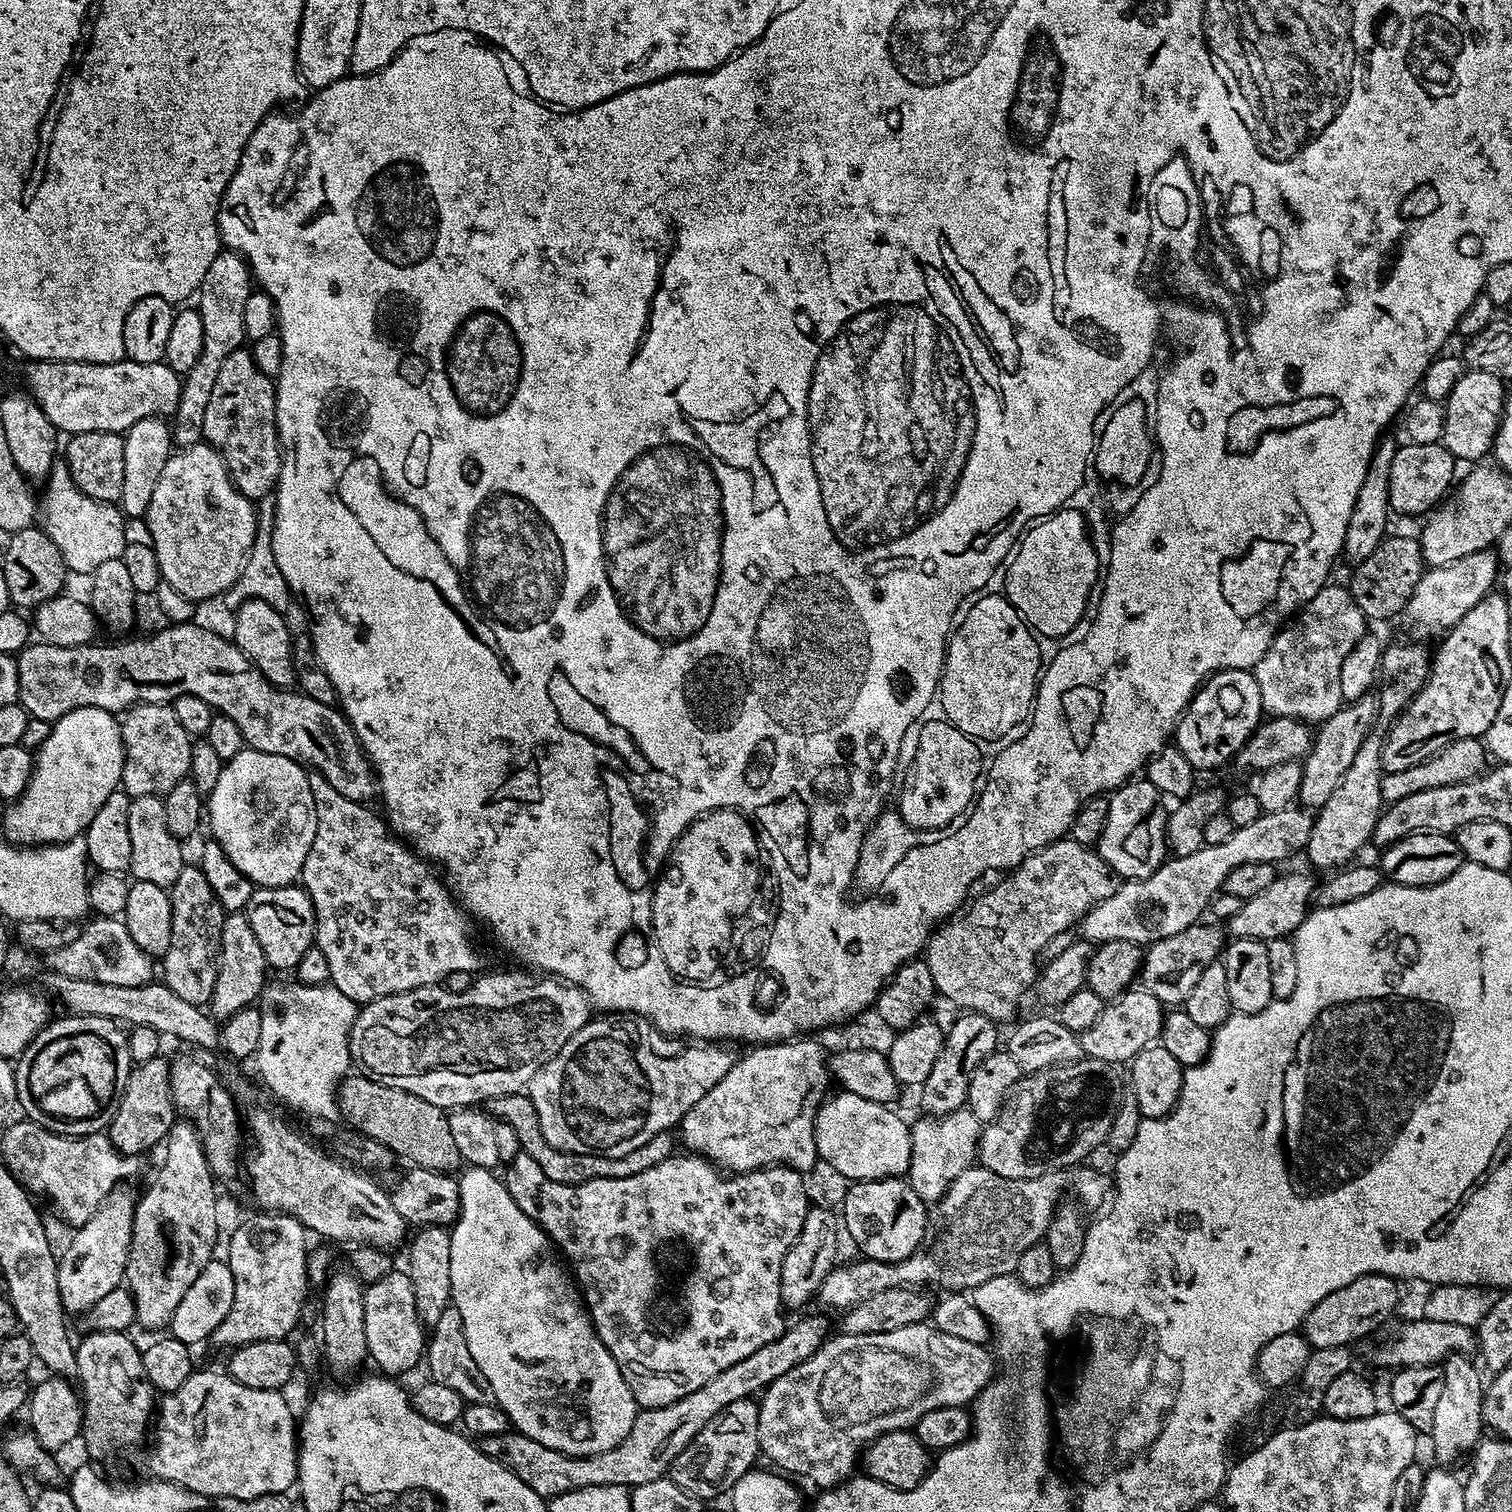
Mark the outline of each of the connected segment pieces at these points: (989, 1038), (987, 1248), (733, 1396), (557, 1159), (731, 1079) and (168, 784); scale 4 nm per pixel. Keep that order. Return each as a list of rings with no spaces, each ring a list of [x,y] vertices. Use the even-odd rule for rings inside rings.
[[[965,1011],[957,1015],[952,1025],[947,1026],[941,1050],[928,1074],[920,1086],[920,1106],[925,1115],[932,1118],[947,1116],[965,1107],[968,1098],[969,1080],[973,1070],[982,1060],[994,1054],[998,1042],[998,1024],[982,1013]]]
[[[1083,1168],[1076,1170],[1081,1172],[1057,1170],[1025,1180],[995,1177],[989,1188],[978,1189],[961,1206],[960,1217],[949,1228],[942,1229],[933,1240],[931,1237],[921,1244],[908,1259],[901,1260],[899,1264],[883,1264],[881,1260],[860,1258],[857,1264],[841,1263],[833,1268],[822,1282],[818,1293],[819,1303],[824,1303],[828,1308],[847,1310],[870,1298],[870,1294],[878,1290],[905,1286],[931,1286],[933,1289],[946,1288],[944,1290],[949,1293],[963,1293],[995,1276],[1015,1273],[1022,1254],[1033,1251],[1039,1245],[1036,1243],[1039,1240],[1041,1243],[1047,1237],[1048,1226],[1062,1200],[1060,1195],[1071,1184],[1082,1203],[1092,1208],[1099,1206],[1100,1195],[1104,1192],[1100,1176]]]
[[[804,1316],[797,1324],[789,1323],[774,1342],[762,1346],[762,1350],[754,1350],[750,1358],[742,1358],[742,1362],[730,1366],[730,1370],[722,1370],[718,1378],[686,1394],[686,1398],[661,1408],[637,1411],[636,1420],[630,1426],[630,1434],[626,1434],[618,1446],[602,1454],[567,1456],[515,1430],[499,1432],[497,1436],[485,1436],[479,1441],[478,1448],[510,1469],[515,1476],[522,1478],[522,1482],[526,1482],[534,1494],[545,1498],[590,1486],[635,1486],[654,1482],[671,1469],[674,1458],[678,1458],[678,1454],[688,1448],[688,1443],[696,1437],[698,1430],[702,1430],[702,1426],[706,1426],[706,1422],[726,1410],[726,1406],[763,1393],[764,1389],[782,1378],[782,1374],[806,1362],[806,1358],[816,1353],[829,1336],[828,1320],[824,1316]]]
[[[511,1092],[509,1096],[495,1096],[493,1100],[487,1101],[486,1111],[489,1116],[499,1118],[503,1123],[511,1126],[514,1134],[518,1134],[518,1142],[522,1151],[530,1154],[530,1158],[534,1158],[534,1162],[538,1162],[538,1166],[542,1166],[542,1174],[550,1182],[581,1184],[582,1182],[597,1180],[597,1178],[630,1178],[634,1174],[642,1174],[642,1170],[650,1170],[650,1166],[658,1166],[658,1162],[667,1160],[669,1156],[673,1155],[675,1148],[672,1147],[678,1144],[677,1137],[671,1131],[666,1131],[654,1134],[654,1138],[650,1138],[650,1142],[646,1142],[646,1146],[638,1146],[638,1150],[630,1150],[630,1154],[618,1158],[595,1156],[594,1154],[574,1154],[573,1152],[558,1150],[554,1146],[550,1146],[550,1142],[546,1142],[546,1138],[542,1138],[542,1126],[538,1126],[538,1114],[534,1110],[534,1102],[526,1094]]]
[[[793,1038],[745,1052],[726,1078],[680,1119],[679,1139],[689,1153],[703,1156],[732,1174],[773,1166],[808,1174],[818,1164],[816,1109],[824,1103],[824,1091],[830,1085],[826,1051],[816,1038]]]
[[[139,703],[135,708],[129,708],[120,720],[120,733],[124,743],[124,769],[120,783],[129,797],[163,797],[189,775],[194,740],[188,737],[172,706]]]

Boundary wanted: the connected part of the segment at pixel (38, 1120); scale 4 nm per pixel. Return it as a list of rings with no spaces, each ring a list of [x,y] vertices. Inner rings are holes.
[[[64,1014],[61,1020],[49,1022],[15,1061],[19,1111],[35,1124],[41,1124],[46,1130],[60,1136],[89,1136],[95,1132],[104,1132],[118,1110],[118,1102],[132,1067],[134,1061],[128,1049],[128,1037],[117,1021],[97,1016]]]

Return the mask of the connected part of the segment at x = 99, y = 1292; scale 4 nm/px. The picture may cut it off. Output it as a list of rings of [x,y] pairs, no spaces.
[[[117,1186],[98,1206],[98,1210],[84,1225],[71,1234],[68,1249],[59,1255],[59,1298],[67,1315],[85,1313],[106,1294],[121,1287],[128,1267],[128,1251],[131,1250],[132,1218],[137,1204],[137,1193],[125,1186]]]

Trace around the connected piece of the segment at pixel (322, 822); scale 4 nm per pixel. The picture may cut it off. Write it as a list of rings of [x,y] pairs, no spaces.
[[[324,778],[313,779],[311,783],[312,794],[316,803],[316,833],[314,834],[314,842],[310,846],[310,854],[306,854],[306,862],[300,871],[299,883],[307,892],[310,902],[314,906],[314,914],[316,915],[314,944],[317,949],[320,947],[320,952],[324,955],[324,964],[328,967],[328,976],[332,979],[329,980],[331,987],[337,988],[342,994],[346,994],[346,998],[350,998],[358,1006],[363,1006],[372,1000],[390,994],[402,994],[415,988],[431,988],[439,985],[441,982],[447,981],[444,979],[451,972],[479,973],[481,971],[480,956],[476,953],[475,946],[472,945],[473,921],[468,913],[460,907],[447,883],[430,867],[429,861],[417,856],[415,851],[392,831],[383,815],[375,816],[368,809],[368,806],[365,806],[361,801],[346,798],[343,791],[335,783]]]

